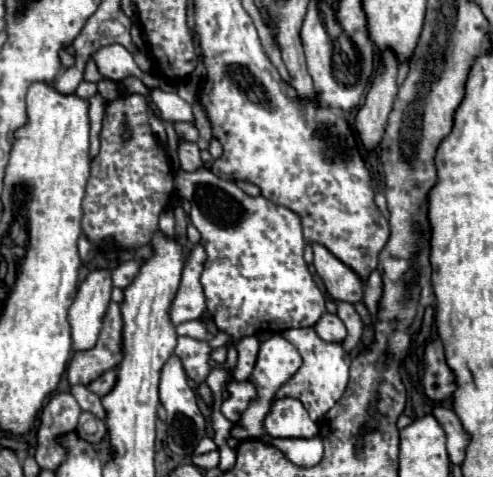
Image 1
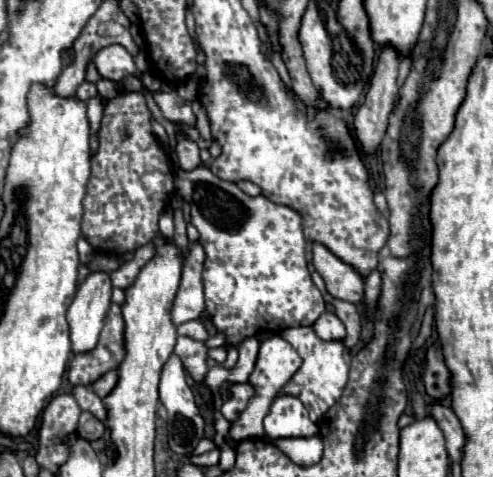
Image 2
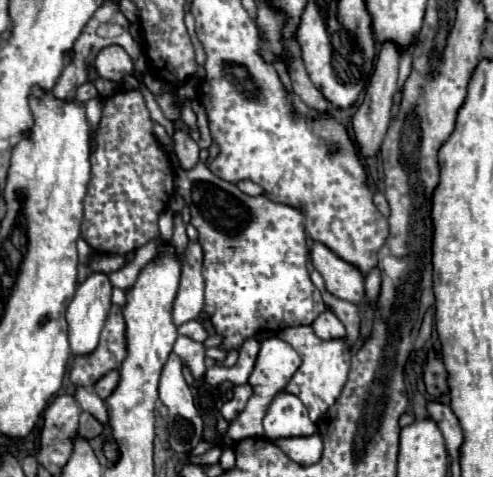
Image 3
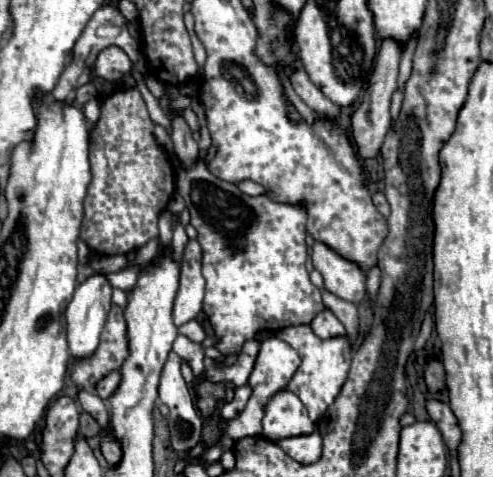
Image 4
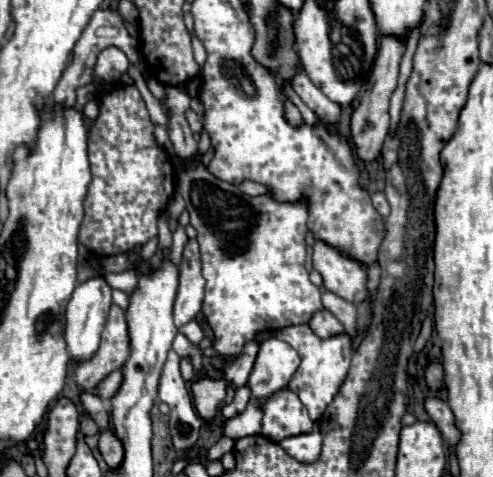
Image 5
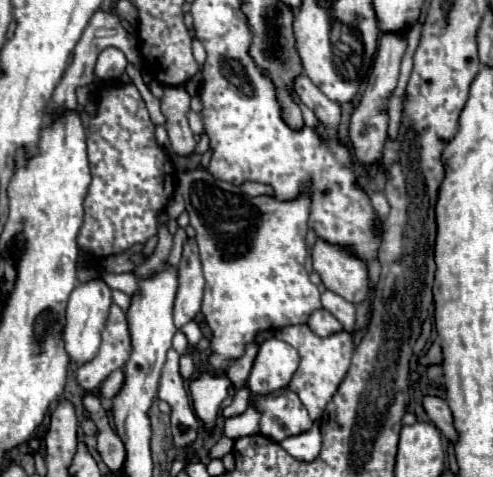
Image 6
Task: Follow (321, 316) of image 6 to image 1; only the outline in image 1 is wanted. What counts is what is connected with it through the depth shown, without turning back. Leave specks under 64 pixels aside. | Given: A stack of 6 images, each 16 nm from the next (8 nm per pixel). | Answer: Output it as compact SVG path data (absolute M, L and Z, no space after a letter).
M328 312L318 320L314 330L326 342L344 342L344 338L348 334L348 330L344 328L344 322L336 314L328 314Z

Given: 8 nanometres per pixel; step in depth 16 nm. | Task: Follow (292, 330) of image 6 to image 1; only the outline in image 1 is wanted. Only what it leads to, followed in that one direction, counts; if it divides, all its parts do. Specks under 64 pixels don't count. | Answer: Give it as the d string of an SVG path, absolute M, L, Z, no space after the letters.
M292 328L292 330L286 330L282 332L300 352L302 356L302 366L300 370L286 382L278 388L278 392L274 394L272 402L276 400L282 400L284 396L292 396L296 400L300 400L304 404L304 408L308 410L310 418L316 422L320 420L334 404L336 400L340 400L340 396L344 394L346 386L348 386L348 370L350 370L350 356L344 352L342 344L330 344L330 342L324 342L314 328Z

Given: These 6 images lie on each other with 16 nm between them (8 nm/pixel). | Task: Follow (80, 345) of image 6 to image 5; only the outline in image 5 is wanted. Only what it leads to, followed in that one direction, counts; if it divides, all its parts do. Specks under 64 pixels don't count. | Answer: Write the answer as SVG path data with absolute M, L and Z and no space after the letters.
M94 276L80 284L66 308L66 344L72 360L88 360L100 346L100 332L104 328L108 310L112 306L112 288L102 276Z

